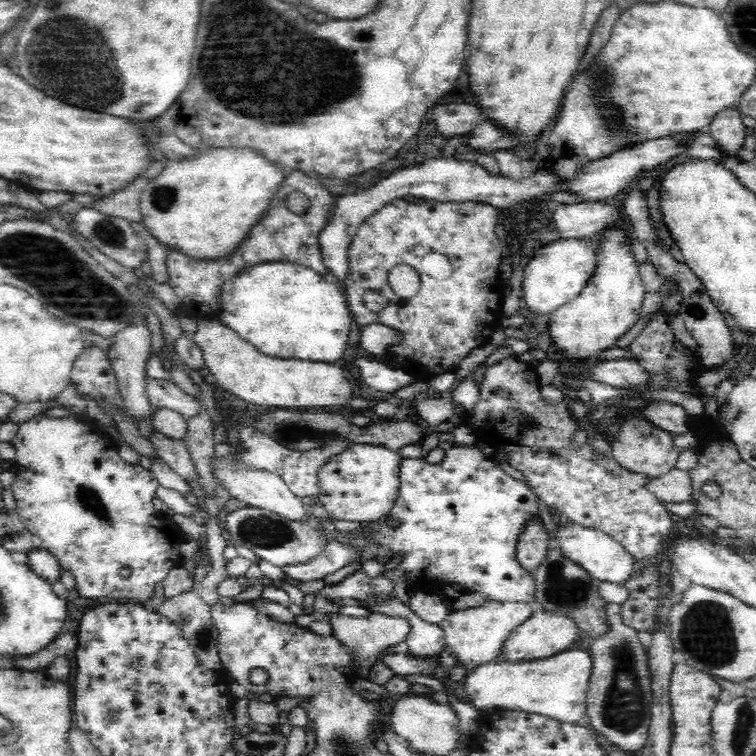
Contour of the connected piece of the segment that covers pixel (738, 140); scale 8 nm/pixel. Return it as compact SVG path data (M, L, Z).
M728 107L716 113L705 131L718 142L718 147L724 151L724 158L720 162L726 166L734 166L740 162L737 160L737 152L744 147L746 126L742 123L740 110L736 107Z

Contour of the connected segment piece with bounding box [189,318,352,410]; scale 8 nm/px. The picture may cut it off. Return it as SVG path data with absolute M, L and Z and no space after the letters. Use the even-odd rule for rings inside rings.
M198 319L196 332L189 337L202 349L205 371L212 382L244 402L258 406L278 402L282 409L296 406L296 410L302 410L304 406L342 406L352 398L352 388L344 378L342 368L320 361L268 356L245 342L219 319Z

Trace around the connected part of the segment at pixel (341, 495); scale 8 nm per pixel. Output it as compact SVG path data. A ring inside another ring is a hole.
M352 443L350 448L336 453L336 456L332 456L319 468L319 504L338 520L372 523L384 519L394 508L396 498L401 492L401 460L398 451Z

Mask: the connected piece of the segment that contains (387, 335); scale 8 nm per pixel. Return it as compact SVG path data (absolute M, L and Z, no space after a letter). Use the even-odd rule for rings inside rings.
M371 323L361 327L359 345L369 357L380 358L388 355L388 350L402 339L402 333L384 324Z

